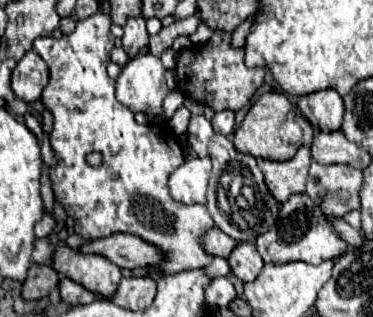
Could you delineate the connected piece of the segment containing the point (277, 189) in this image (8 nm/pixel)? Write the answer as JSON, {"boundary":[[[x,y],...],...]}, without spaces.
{"boundary":[[[301,146],[297,154],[287,162],[273,162],[259,158],[259,168],[265,176],[269,192],[279,204],[289,200],[289,196],[305,192],[305,180],[311,164],[311,152],[307,146]]]}

